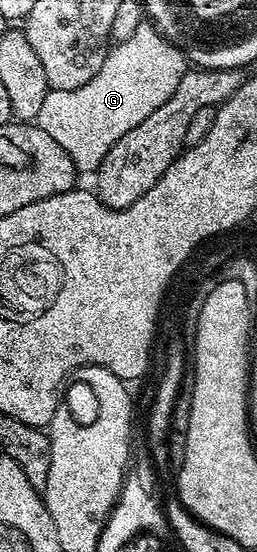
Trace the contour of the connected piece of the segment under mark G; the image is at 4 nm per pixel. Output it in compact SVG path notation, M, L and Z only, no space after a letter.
M109 50L98 75L74 91L49 89L42 111L38 111L35 124L39 125L76 165L81 174L95 174L102 159L126 131L131 131L166 103L176 93L177 77L142 77L142 65L124 65L124 53Z

